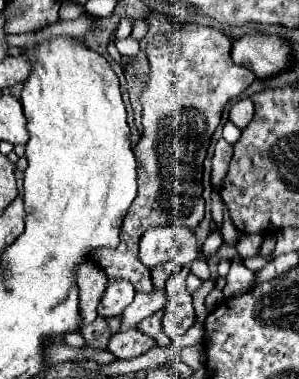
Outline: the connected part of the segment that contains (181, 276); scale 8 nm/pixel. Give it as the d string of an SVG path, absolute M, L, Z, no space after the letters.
M185 266L179 274L173 274L167 282L169 300L165 304L165 316L163 316L163 332L169 338L183 336L195 322L195 310L191 304L191 294L185 290L185 276L189 274L189 268Z

